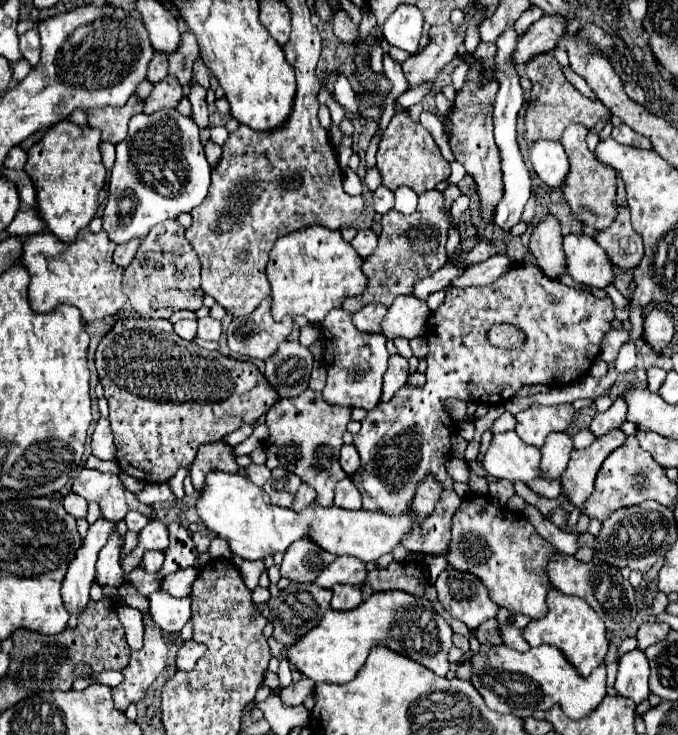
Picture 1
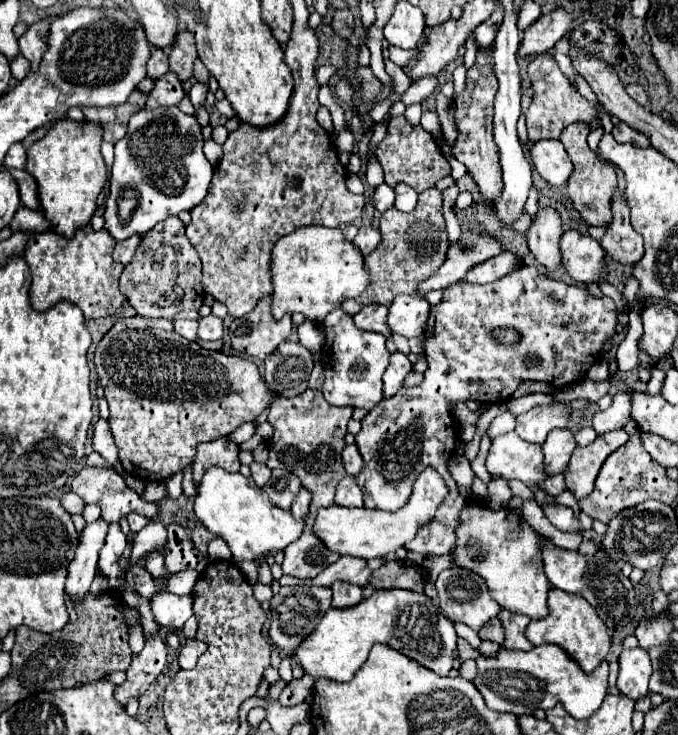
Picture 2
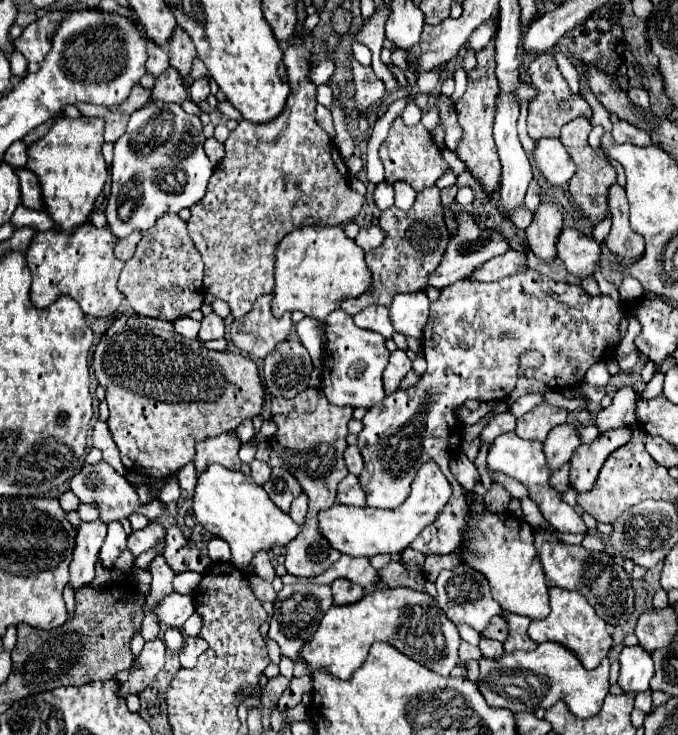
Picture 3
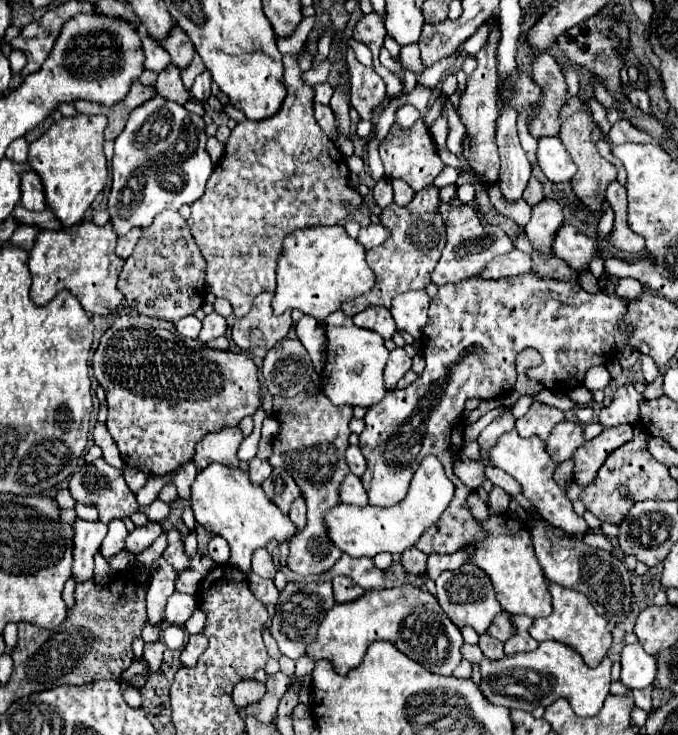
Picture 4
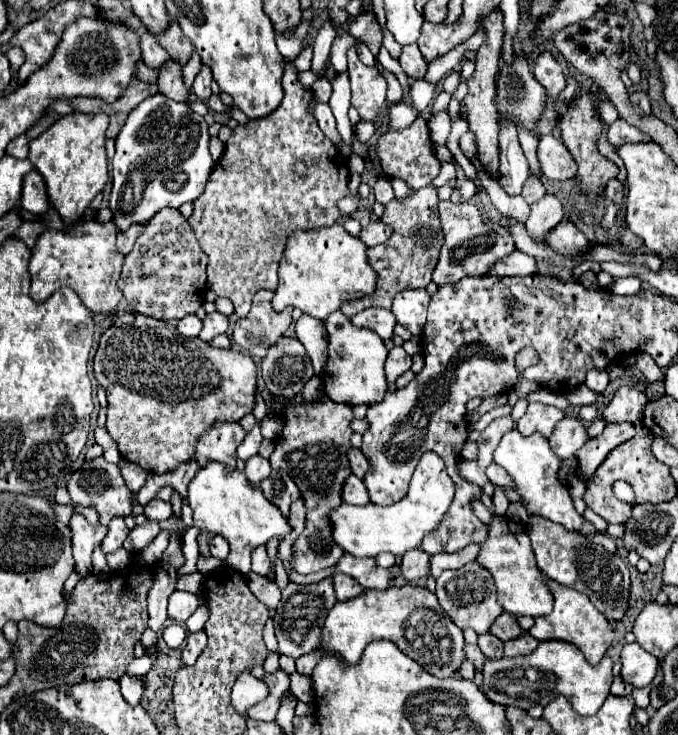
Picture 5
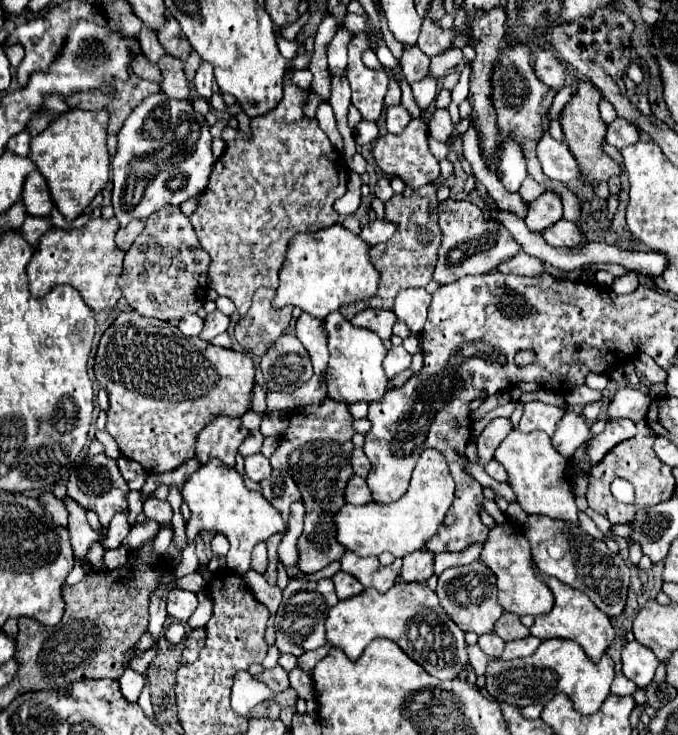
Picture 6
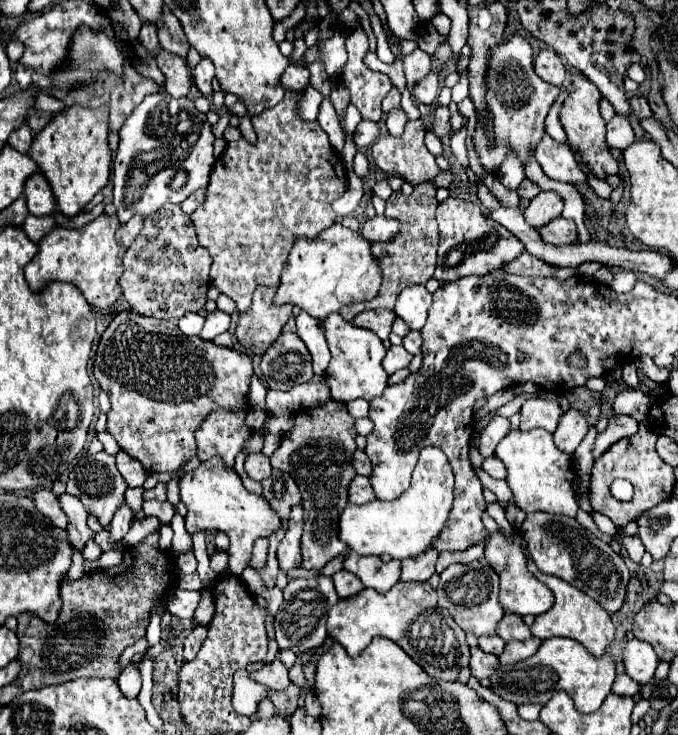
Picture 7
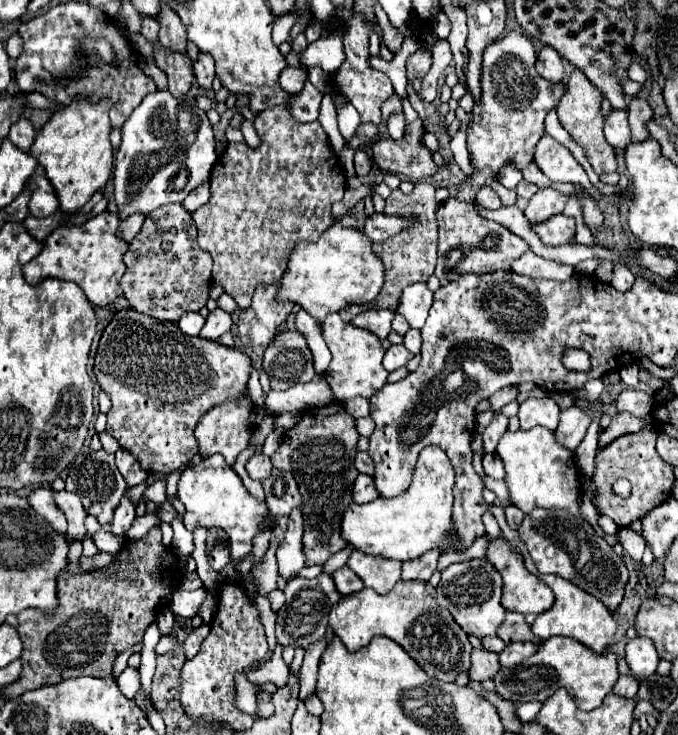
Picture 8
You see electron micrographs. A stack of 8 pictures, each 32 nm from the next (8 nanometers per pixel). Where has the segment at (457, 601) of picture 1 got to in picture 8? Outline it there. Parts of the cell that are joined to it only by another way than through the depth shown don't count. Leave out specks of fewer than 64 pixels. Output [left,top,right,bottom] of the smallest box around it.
[436,558,506,638]

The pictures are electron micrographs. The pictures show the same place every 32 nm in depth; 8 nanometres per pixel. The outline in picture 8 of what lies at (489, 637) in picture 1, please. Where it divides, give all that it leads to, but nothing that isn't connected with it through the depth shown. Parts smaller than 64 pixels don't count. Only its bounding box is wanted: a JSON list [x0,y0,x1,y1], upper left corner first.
[498,612,544,646]

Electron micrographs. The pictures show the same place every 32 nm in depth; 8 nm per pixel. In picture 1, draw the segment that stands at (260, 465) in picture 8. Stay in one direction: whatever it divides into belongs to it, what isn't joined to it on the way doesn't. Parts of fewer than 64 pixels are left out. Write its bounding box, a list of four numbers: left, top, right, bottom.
[248,464,270,486]

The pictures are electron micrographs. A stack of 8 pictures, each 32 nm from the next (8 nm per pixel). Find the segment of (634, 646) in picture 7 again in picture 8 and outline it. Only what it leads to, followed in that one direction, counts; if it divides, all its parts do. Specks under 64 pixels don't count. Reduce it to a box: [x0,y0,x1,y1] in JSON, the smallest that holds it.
[626,636,660,680]

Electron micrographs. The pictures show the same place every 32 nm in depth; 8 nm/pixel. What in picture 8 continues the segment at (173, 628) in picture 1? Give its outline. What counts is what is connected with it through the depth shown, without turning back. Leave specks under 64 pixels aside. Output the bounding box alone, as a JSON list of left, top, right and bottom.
[170,588,206,618]

